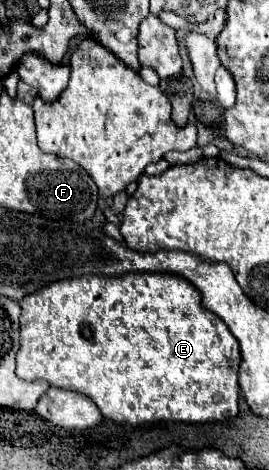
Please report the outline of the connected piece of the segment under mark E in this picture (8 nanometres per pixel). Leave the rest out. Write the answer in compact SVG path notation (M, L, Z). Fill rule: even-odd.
M128 273L102 279L86 275L56 281L20 301L20 349L16 375L26 381L44 379L52 387L70 389L96 403L106 419L142 425L150 421L210 423L238 415L238 369L242 355L228 325L206 311L192 283L170 273Z

